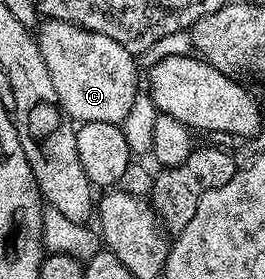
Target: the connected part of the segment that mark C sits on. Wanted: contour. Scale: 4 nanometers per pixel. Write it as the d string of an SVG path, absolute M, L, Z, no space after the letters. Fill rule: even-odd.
M43 20L34 36L50 72L56 100L67 118L76 119L75 122L81 124L123 124L131 104L140 93L137 60L133 54L106 35L64 20Z

